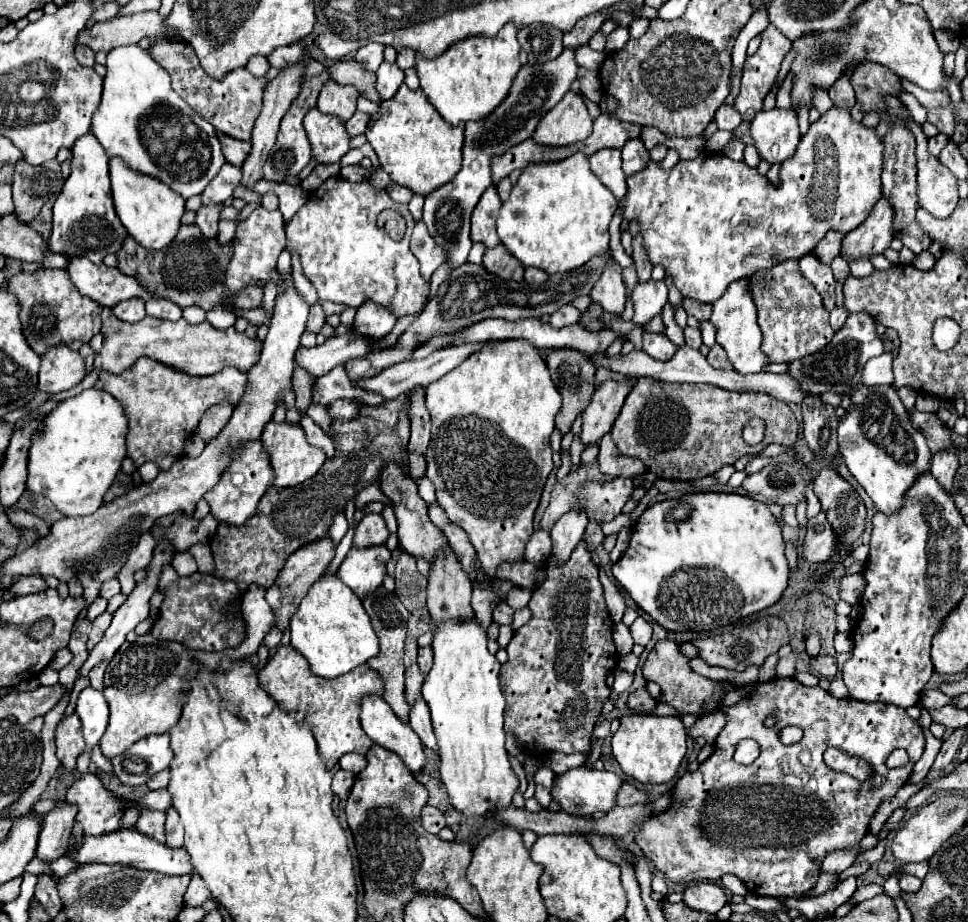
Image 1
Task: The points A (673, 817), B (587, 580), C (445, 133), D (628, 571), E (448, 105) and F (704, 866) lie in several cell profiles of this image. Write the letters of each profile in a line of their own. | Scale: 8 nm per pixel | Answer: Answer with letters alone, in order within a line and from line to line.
A F
B
C
D
E

